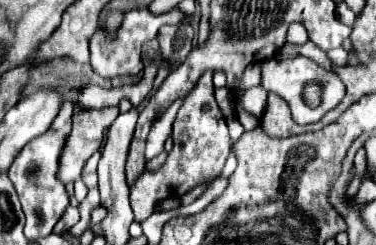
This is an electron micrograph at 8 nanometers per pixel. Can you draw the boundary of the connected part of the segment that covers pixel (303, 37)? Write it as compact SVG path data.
M295 22L295 24L291 24L291 26L289 26L287 42L291 42L291 44L305 44L307 40L309 40L309 36L307 36L307 30L303 28L303 24Z

